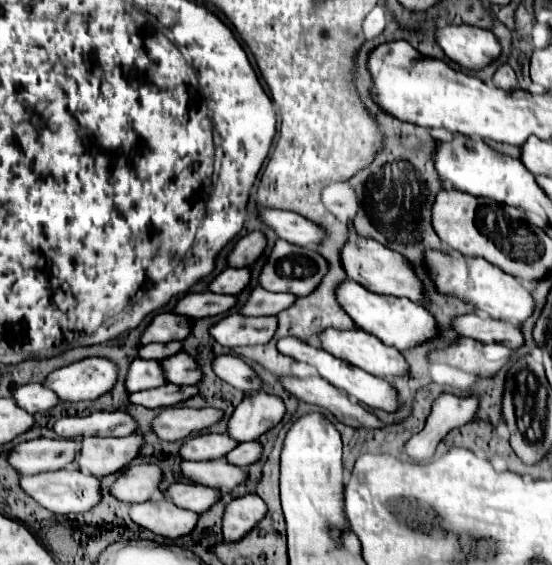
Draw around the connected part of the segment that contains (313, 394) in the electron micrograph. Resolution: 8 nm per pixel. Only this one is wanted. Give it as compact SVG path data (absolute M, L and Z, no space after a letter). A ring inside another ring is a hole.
M282 377L282 385L286 391L296 395L298 399L318 405L330 411L340 423L354 429L382 429L384 423L372 413L366 411L360 403L352 401L348 395L338 391L334 385L324 381L322 377Z

